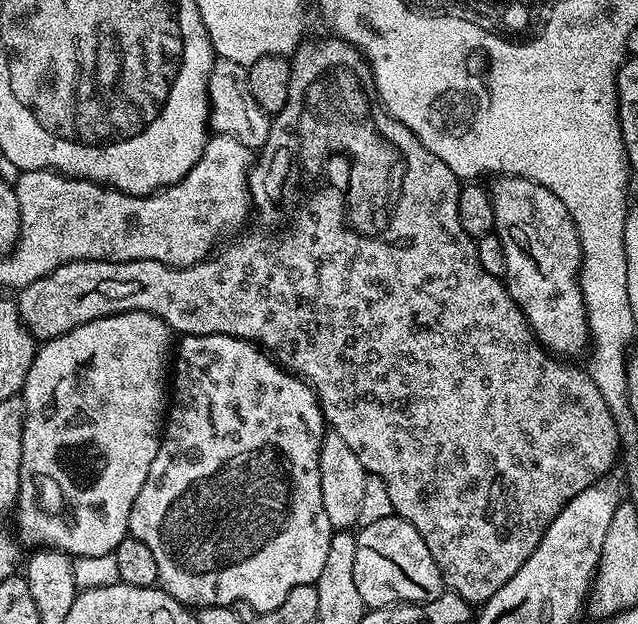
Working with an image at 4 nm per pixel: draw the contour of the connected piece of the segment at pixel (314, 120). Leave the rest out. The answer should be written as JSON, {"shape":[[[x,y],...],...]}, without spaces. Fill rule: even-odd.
{"shape":[[[339,38],[331,39],[320,40],[317,44],[301,43],[300,47],[296,49],[291,57],[290,94],[286,98],[286,106],[282,106],[282,110],[275,113],[268,130],[268,141],[264,143],[263,148],[259,149],[252,168],[248,171],[248,195],[252,198],[252,208],[254,211],[251,213],[250,223],[247,227],[235,239],[228,242],[233,242],[233,244],[225,243],[219,251],[209,256],[207,260],[200,260],[197,264],[191,264],[188,268],[172,268],[169,264],[154,262],[153,260],[135,260],[134,262],[79,260],[78,262],[66,262],[66,266],[58,266],[58,270],[38,278],[38,282],[30,282],[30,286],[19,289],[18,307],[20,310],[20,320],[24,323],[25,328],[36,337],[37,341],[43,342],[58,338],[86,322],[94,322],[94,318],[113,316],[119,312],[149,312],[167,322],[168,327],[176,334],[186,336],[226,334],[227,336],[237,336],[243,340],[250,340],[259,344],[265,352],[271,355],[277,364],[299,376],[301,380],[305,380],[316,391],[316,396],[320,400],[320,408],[324,412],[327,427],[339,434],[350,446],[350,450],[354,450],[354,455],[358,457],[358,462],[362,462],[362,466],[367,470],[369,477],[376,479],[377,476],[385,484],[384,492],[388,495],[389,502],[392,503],[391,511],[395,515],[401,516],[406,522],[410,522],[410,526],[414,526],[414,530],[418,530],[418,534],[422,534],[422,542],[426,542],[434,562],[440,567],[440,574],[444,578],[445,589],[458,594],[468,604],[479,606],[485,604],[495,592],[502,590],[502,586],[506,586],[506,582],[510,582],[510,578],[514,578],[514,574],[518,574],[518,570],[522,570],[522,562],[526,562],[526,558],[530,558],[530,554],[534,554],[538,542],[542,542],[542,534],[546,534],[550,522],[554,522],[554,518],[560,513],[562,506],[566,506],[566,502],[570,502],[570,498],[582,494],[582,490],[586,490],[591,484],[596,483],[597,480],[604,479],[605,476],[613,471],[612,463],[616,460],[616,451],[622,448],[622,441],[616,432],[614,418],[606,406],[606,398],[602,398],[602,394],[598,394],[598,386],[594,386],[593,377],[589,373],[587,375],[584,372],[579,372],[572,365],[575,363],[565,362],[563,359],[549,354],[544,345],[532,333],[532,327],[528,324],[528,319],[522,314],[522,310],[516,305],[512,295],[509,294],[507,284],[504,283],[501,277],[494,274],[486,274],[486,270],[482,270],[482,266],[478,262],[476,240],[468,236],[466,230],[462,230],[462,222],[458,218],[458,194],[462,187],[460,177],[454,174],[454,170],[450,170],[450,166],[446,166],[446,162],[442,162],[442,158],[430,154],[430,150],[426,150],[426,146],[422,146],[422,142],[418,140],[409,128],[404,126],[402,122],[394,119],[384,109],[379,96],[376,95],[376,83],[372,77],[372,65],[368,63],[367,58],[354,45],[348,44]]]}

